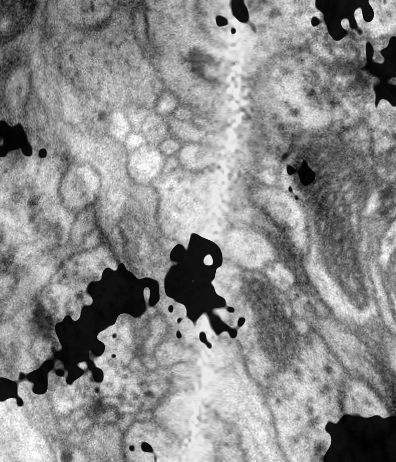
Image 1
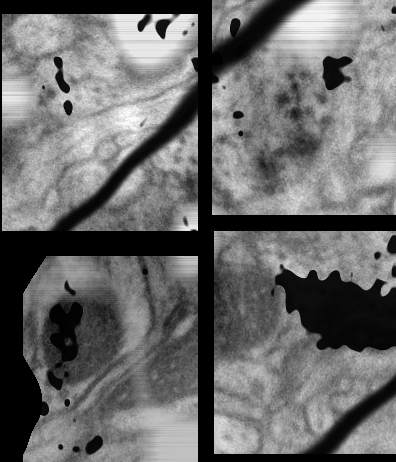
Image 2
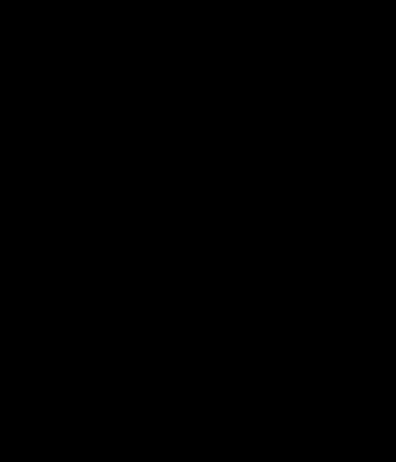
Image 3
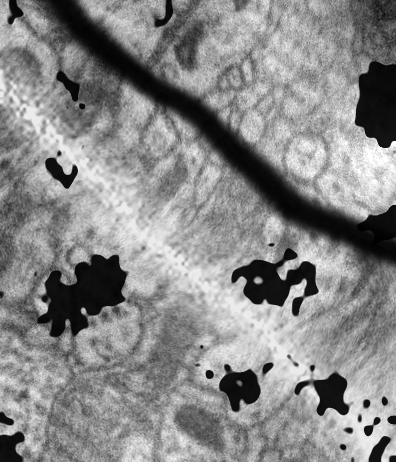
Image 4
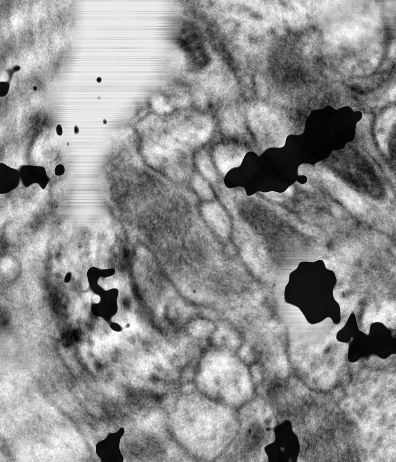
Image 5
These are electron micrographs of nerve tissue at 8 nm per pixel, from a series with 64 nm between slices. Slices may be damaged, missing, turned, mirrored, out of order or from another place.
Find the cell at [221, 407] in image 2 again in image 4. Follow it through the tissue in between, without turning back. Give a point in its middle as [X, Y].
[240, 13]

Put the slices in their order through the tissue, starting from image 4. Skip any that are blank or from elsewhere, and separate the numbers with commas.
4, 5, 1, 2

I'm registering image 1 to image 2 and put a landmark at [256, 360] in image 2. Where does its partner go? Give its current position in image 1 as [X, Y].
[281, 188]

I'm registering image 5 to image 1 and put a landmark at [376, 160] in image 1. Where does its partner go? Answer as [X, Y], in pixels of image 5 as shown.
[332, 61]

